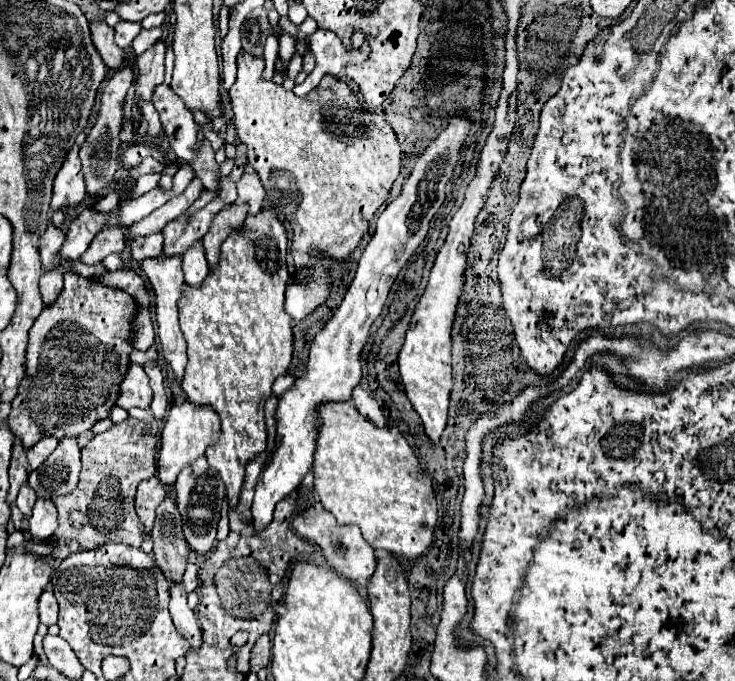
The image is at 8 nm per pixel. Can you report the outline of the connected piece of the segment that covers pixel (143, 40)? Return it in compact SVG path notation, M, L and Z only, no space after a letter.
M151 28L151 30L141 30L139 34L137 34L137 38L133 40L133 52L139 56L139 54L143 54L149 46L153 46L155 42L159 42L159 38L161 38L161 28Z

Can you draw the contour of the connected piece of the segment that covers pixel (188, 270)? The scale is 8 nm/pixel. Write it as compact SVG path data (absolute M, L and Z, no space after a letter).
M197 240L183 256L183 272L185 272L185 282L189 286L201 286L205 276L209 274L209 264L205 260L205 250L201 240Z

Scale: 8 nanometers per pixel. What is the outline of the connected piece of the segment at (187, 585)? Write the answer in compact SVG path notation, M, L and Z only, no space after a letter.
M189 564L187 570L185 570L185 574L183 574L183 588L187 592L193 592L197 588L197 584L199 584L199 580L197 580L197 568Z

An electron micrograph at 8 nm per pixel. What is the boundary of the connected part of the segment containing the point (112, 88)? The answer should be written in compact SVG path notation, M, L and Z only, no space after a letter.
M129 64L121 66L119 70L115 70L115 74L109 76L107 86L105 86L105 90L101 94L99 120L91 128L89 136L85 138L85 142L83 142L81 150L79 150L87 192L91 192L93 198L97 198L99 194L103 194L103 192L107 192L109 188L115 186L115 174L119 170L119 148L121 148L121 140L119 140L121 108L123 108L123 102L125 102L125 96L127 96L127 90L129 90L131 84L133 84L133 70L131 70Z

